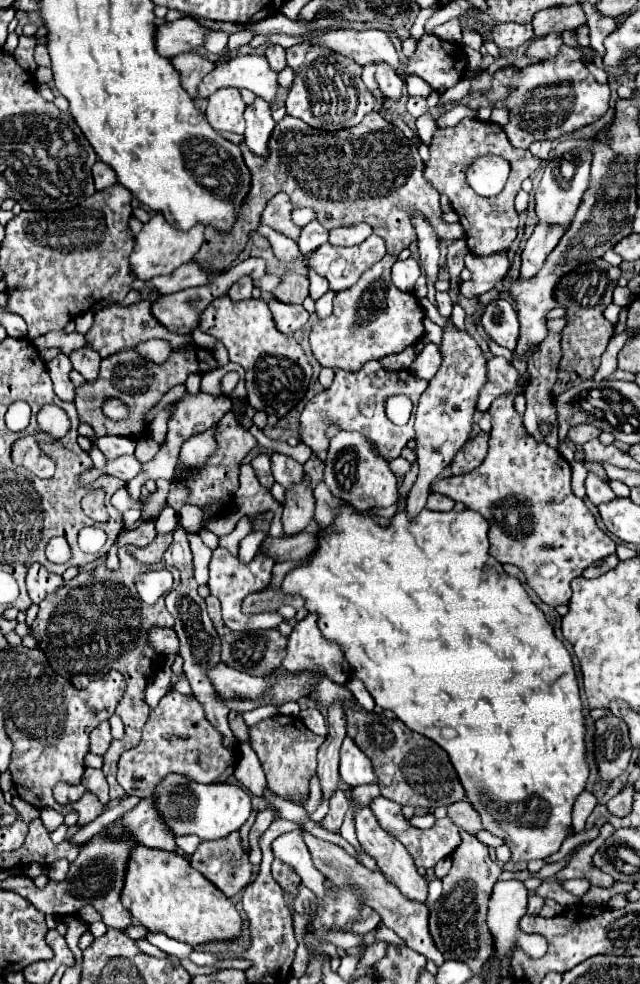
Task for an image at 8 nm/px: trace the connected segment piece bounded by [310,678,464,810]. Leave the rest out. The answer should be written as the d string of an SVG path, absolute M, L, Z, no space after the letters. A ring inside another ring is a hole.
M328 678L320 680L318 688L312 692L310 698L322 706L328 706L332 700L342 700L348 720L348 736L372 760L374 772L378 776L380 794L384 798L390 798L400 806L424 806L430 810L464 800L464 788L460 786L448 754L430 738L412 732L404 726L404 722L396 718L386 718L384 714L364 710L348 688L338 686Z

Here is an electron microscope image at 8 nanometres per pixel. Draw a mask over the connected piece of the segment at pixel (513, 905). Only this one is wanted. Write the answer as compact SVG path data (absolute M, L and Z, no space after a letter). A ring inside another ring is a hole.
M498 881L490 896L490 906L488 906L488 928L494 936L494 946L496 946L496 964L500 966L500 960L504 958L506 952L514 950L514 948L522 948L528 956L532 958L540 958L546 954L546 940L542 936L536 934L524 934L518 928L520 918L526 914L526 900L528 900L528 890L522 881Z

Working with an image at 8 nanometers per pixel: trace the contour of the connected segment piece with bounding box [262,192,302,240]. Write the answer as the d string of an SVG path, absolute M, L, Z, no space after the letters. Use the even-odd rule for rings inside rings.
M284 192L276 194L268 202L268 206L262 214L262 224L270 226L272 230L278 230L280 234L286 234L288 238L294 238L294 240L298 240L300 230L302 230L300 226L296 226L292 222L292 204Z

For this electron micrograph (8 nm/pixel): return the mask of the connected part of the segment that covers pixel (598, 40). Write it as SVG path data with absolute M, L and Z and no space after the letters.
M584 2L582 8L584 8L586 16L588 16L586 26L590 28L590 44L598 52L598 56L602 58L604 56L604 38L608 34L612 34L612 30L616 30L616 20L612 20L612 18L600 18L594 12L594 4L590 4L590 2Z

